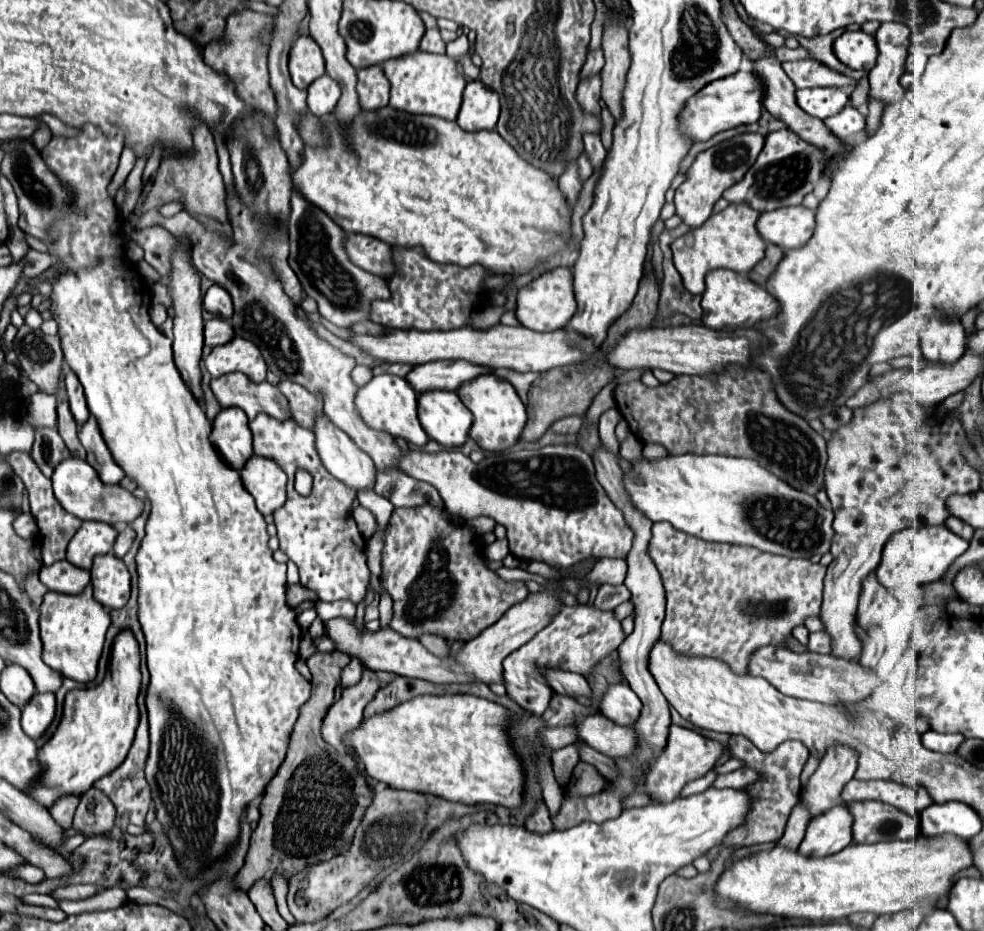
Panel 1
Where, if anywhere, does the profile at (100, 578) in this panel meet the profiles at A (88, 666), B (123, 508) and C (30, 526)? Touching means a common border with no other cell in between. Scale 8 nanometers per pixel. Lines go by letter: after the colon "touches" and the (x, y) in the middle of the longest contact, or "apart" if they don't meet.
A: touches (96, 598)
B: apart
C: apart

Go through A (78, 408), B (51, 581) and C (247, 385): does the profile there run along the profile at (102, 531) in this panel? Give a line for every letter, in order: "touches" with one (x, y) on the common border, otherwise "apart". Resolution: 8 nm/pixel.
A: apart
B: touches (76, 565)
C: apart

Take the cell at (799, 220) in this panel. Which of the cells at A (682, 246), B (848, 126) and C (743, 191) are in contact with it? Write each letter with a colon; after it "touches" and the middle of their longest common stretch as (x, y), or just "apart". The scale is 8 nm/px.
A: touches (758, 231)
B: apart
C: touches (780, 207)

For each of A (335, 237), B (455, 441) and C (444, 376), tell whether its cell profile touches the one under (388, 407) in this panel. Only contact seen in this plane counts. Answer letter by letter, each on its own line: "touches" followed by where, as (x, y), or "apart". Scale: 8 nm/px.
A: apart
B: touches (420, 420)
C: touches (411, 386)

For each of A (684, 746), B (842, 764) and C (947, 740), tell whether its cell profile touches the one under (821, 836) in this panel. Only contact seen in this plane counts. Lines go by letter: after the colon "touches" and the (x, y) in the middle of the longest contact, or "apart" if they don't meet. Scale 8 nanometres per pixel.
A: apart
B: touches (826, 811)
C: apart

